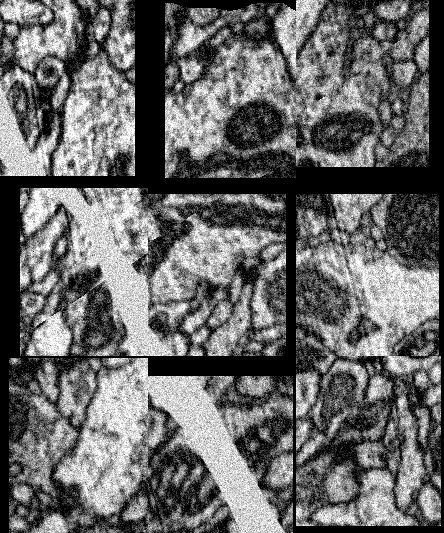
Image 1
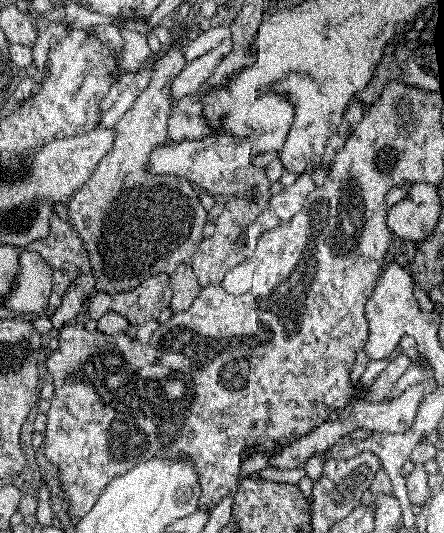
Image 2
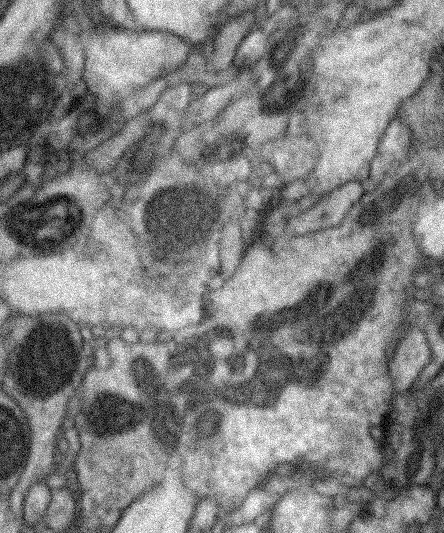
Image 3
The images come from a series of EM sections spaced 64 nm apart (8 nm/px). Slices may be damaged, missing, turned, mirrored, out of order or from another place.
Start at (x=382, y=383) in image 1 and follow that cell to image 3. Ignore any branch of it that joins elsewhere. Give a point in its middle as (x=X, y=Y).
(x=108, y=155)

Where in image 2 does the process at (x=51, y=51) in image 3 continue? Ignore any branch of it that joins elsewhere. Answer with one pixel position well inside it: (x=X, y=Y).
(x=23, y=57)

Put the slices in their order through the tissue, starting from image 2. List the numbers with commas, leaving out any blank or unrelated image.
2, 3, 1

